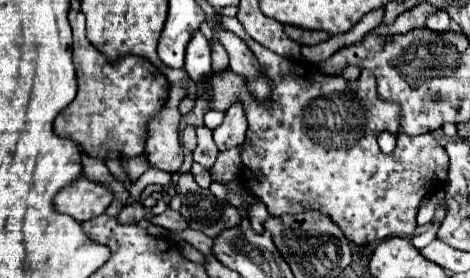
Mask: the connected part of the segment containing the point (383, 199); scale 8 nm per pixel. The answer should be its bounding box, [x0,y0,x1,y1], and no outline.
[211,16,449,246]

